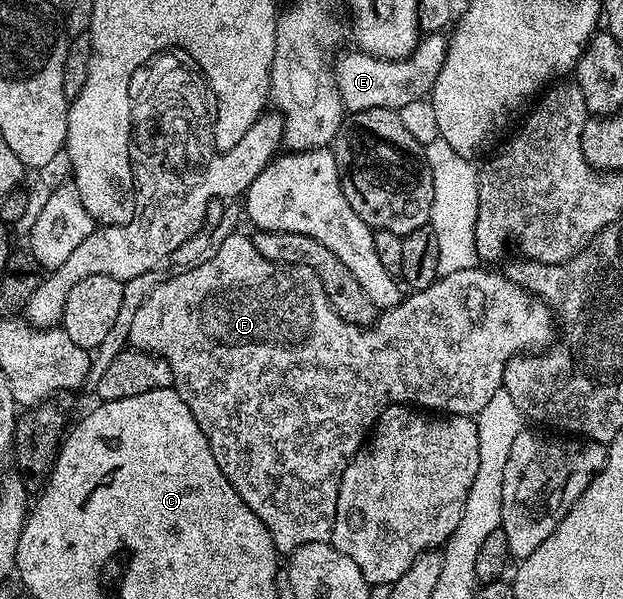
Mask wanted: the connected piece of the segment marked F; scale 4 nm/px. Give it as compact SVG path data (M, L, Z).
M237 230L229 234L229 238L218 241L210 255L199 263L176 271L176 276L168 275L155 287L153 294L145 298L137 314L133 314L133 326L129 326L127 342L132 349L153 352L166 358L169 370L173 370L173 387L185 402L185 406L189 406L193 418L197 418L197 426L201 426L209 442L209 450L213 450L213 458L217 458L217 466L221 466L221 474L225 474L233 490L241 494L245 506L249 506L249 510L253 510L253 514L261 518L261 522L273 538L276 549L280 553L290 554L306 544L330 541L337 514L341 474L363 447L379 415L388 406L412 404L435 414L478 417L479 412L485 410L485 402L489 402L489 398L493 398L493 394L502 389L505 366L516 354L551 347L557 336L557 321L551 309L538 296L526 292L521 284L513 283L510 276L502 271L486 272L483 268L486 267L476 266L459 270L437 279L424 292L412 291L404 295L397 306L380 311L374 324L359 328L356 324L345 322L345 318L336 314L329 298L325 298L321 278L317 278L313 270L309 270L304 264L278 264L269 258L261 258L261 254L257 254L253 246L250 235L242 236L242 231Z

